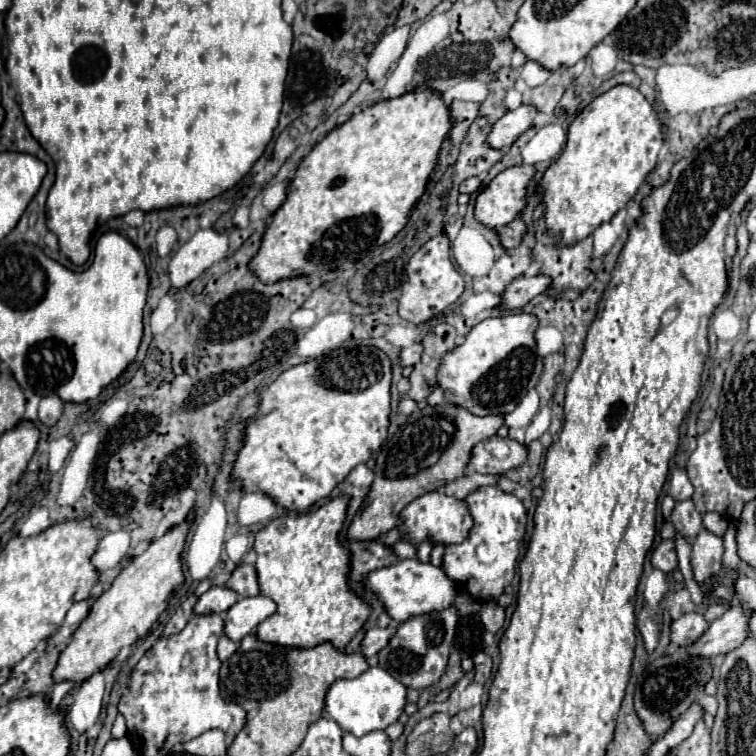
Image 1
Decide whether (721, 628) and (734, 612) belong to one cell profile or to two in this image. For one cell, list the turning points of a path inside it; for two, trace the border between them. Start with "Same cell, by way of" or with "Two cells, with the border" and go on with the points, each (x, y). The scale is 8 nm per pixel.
Same cell, by way of (730, 621)

